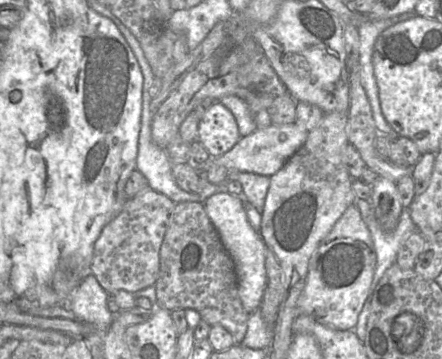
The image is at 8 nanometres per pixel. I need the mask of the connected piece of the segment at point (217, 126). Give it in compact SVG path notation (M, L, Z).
M215 101L199 120L198 141L211 158L229 152L240 138L234 115L219 101Z

